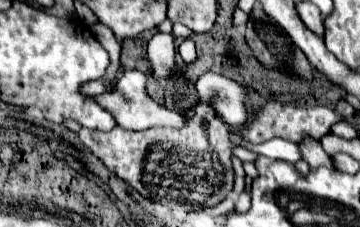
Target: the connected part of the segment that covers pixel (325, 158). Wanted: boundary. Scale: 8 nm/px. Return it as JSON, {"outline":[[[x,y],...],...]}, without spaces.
{"outline":[[[302,138],[302,142],[298,144],[300,148],[300,154],[302,154],[302,160],[308,162],[310,170],[318,170],[322,166],[326,168],[334,168],[334,162],[332,162],[332,156],[326,154],[322,150],[322,142],[316,140],[316,138]]]}

